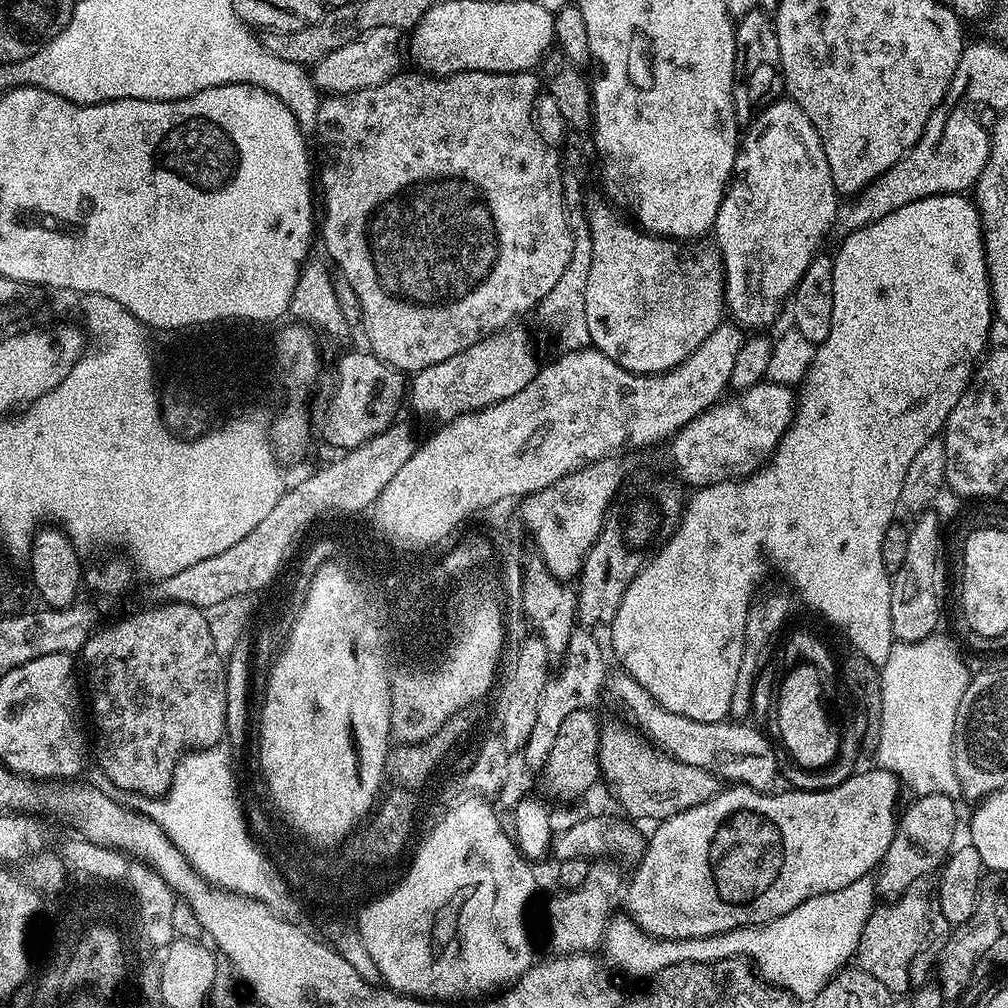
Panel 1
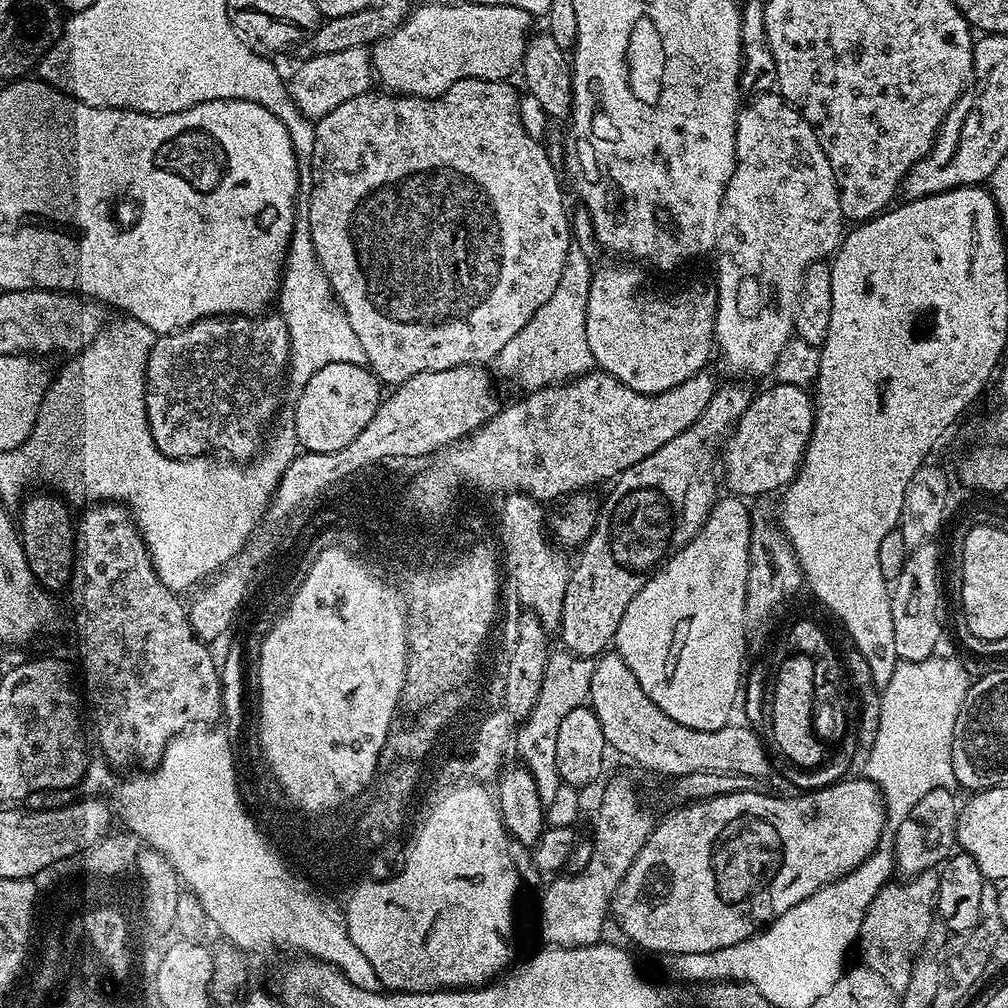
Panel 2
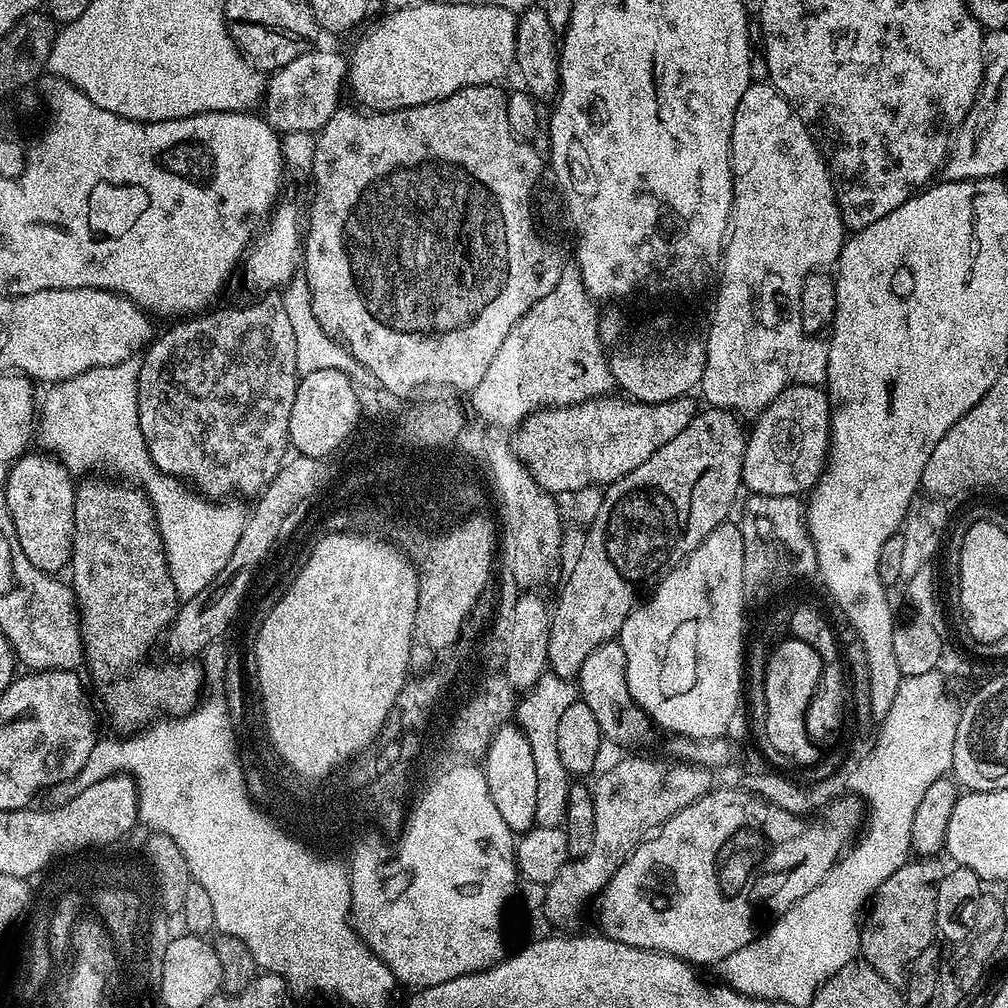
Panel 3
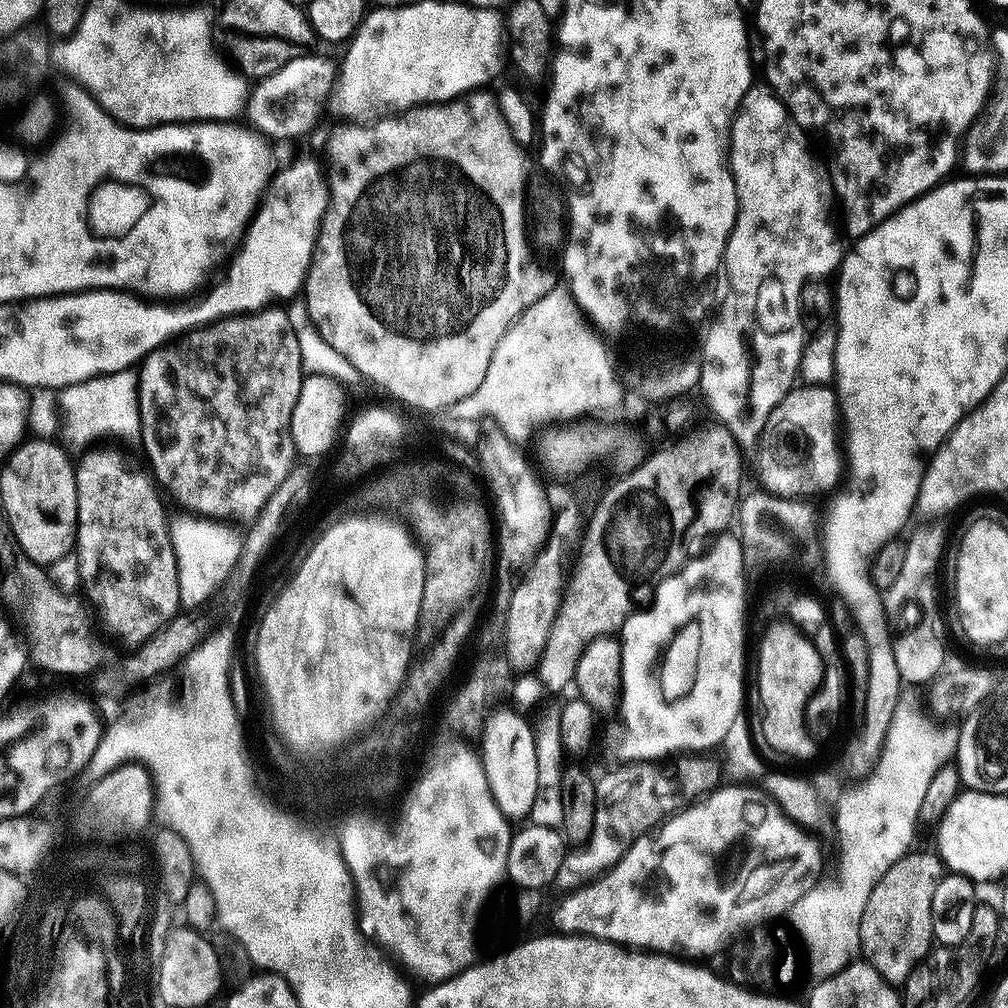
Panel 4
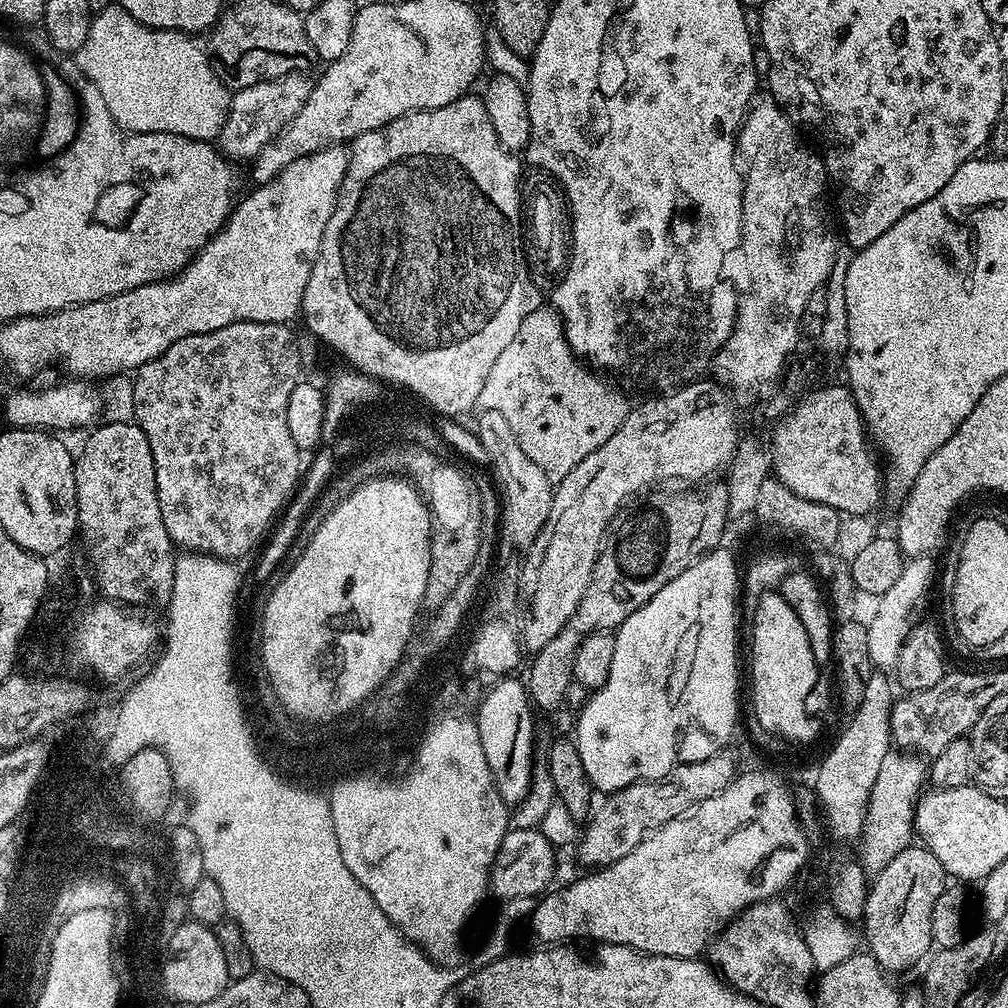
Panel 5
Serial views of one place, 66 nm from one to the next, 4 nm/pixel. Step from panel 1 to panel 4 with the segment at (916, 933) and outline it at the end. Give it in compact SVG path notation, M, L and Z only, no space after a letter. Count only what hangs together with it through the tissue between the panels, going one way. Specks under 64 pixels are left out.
M935 851L907 852L870 890L870 898L864 907L860 923L860 952L887 984L903 985L904 979L934 947L931 910L934 892L941 879L946 875L943 860Z

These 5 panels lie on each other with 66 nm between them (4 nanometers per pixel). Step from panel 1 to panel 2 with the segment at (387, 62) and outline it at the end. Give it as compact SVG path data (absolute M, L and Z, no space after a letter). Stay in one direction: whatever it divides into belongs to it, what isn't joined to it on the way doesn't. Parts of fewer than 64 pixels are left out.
M367 47L309 56L303 63L304 65L293 74L292 80L290 76L290 91L300 113L313 122L330 114L330 110L342 106L342 102L350 102L350 98L358 98L369 91L374 84L372 57Z

